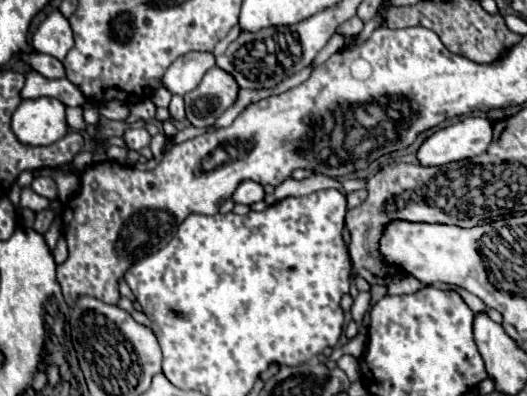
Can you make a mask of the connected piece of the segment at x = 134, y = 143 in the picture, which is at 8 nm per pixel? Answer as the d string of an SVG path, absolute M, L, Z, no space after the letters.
M134 126L134 128L126 130L124 140L126 140L126 146L130 150L140 150L144 146L150 146L152 138L150 138L150 134L148 134L148 130L144 126Z

